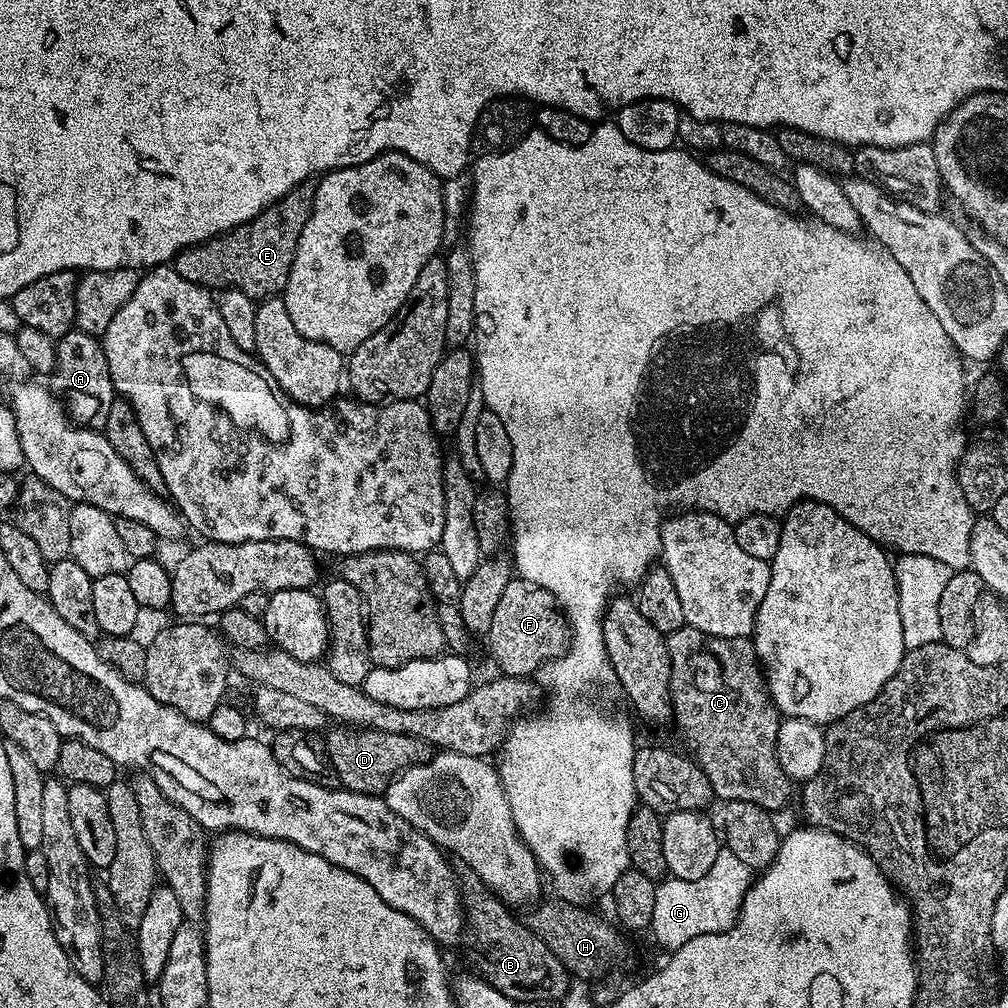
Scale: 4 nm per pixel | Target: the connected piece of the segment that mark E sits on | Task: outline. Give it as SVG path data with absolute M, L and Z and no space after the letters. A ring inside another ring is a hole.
M315 183L298 184L250 222L195 244L193 248L183 248L174 261L176 272L182 274L186 282L194 282L209 290L242 290L242 294L257 302L280 296L290 278L290 266L298 250L298 238L302 234L302 226L306 226L312 213L315 193Z

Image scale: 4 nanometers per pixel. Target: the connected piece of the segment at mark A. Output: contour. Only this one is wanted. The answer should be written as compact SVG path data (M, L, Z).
M79 330L59 337L56 340L56 370L51 373L50 380L51 391L61 404L64 405L67 400L76 400L76 412L70 417L73 424L103 430L110 414L110 406L118 398L118 393L112 385L104 345L97 337Z

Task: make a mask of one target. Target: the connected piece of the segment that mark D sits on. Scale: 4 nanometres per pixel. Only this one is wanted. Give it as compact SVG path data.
M373 728L344 731L348 732L330 733L329 736L326 736L326 743L328 746L328 757L334 766L336 776L340 780L340 788L349 792L361 792L367 796L383 793L392 777L398 775L399 772L405 772L408 768L424 764L432 759L434 755L432 745L427 744L422 738L410 738L410 734L386 734Z

